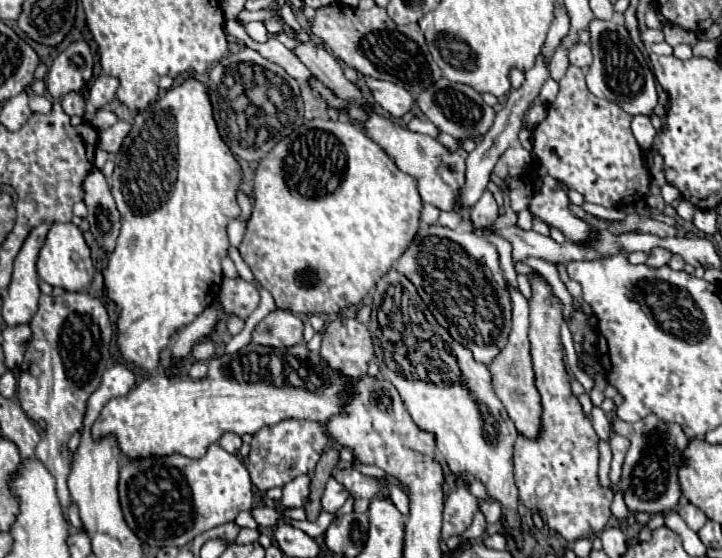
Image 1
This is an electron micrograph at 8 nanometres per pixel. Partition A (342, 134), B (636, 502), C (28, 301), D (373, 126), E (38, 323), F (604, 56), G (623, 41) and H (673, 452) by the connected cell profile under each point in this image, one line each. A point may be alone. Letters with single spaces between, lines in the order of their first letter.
A
B H
C
D
E
F G

